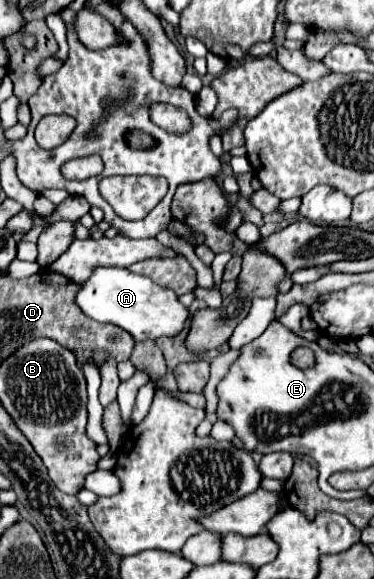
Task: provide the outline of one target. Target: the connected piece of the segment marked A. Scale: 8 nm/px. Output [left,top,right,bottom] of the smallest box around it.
[77,268,191,342]

